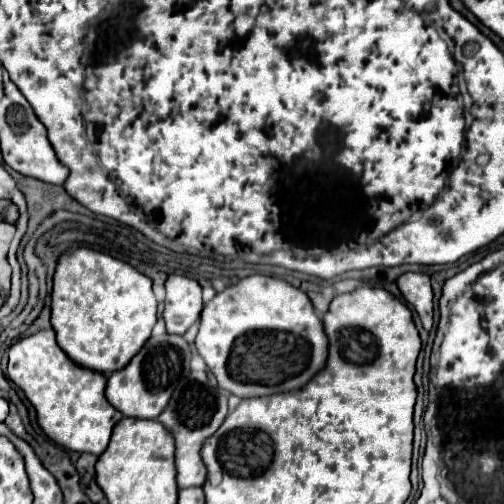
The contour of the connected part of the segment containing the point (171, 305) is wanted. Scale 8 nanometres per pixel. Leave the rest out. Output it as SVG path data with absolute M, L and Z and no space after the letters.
M169 276L165 282L165 324L169 334L183 336L201 316L201 286L185 276Z

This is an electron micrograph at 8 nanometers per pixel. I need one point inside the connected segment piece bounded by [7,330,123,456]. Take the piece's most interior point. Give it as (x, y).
(72, 410)

